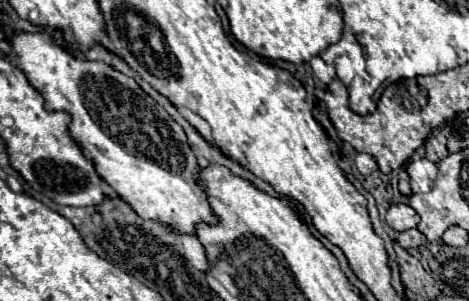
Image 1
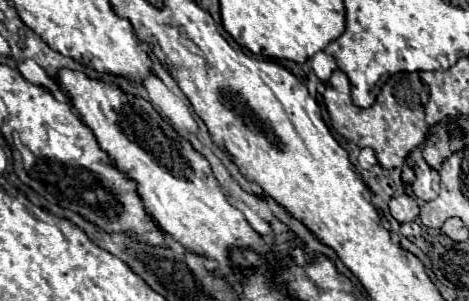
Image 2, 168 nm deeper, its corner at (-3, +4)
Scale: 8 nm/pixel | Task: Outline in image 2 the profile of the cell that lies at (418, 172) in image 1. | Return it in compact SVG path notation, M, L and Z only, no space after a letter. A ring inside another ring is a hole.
M422 162L418 166L416 172L416 180L412 182L412 190L416 194L418 200L432 200L434 196L438 196L438 188L440 188L440 174L430 168L426 162Z

